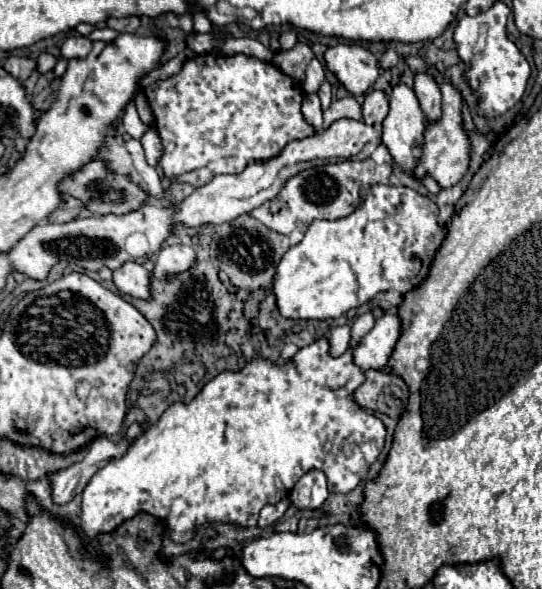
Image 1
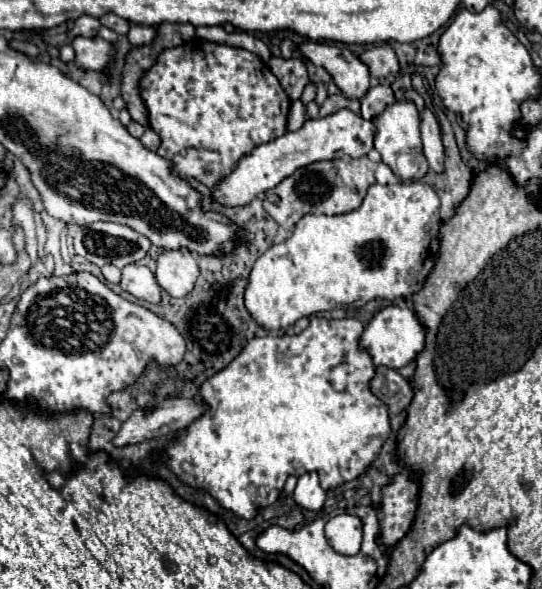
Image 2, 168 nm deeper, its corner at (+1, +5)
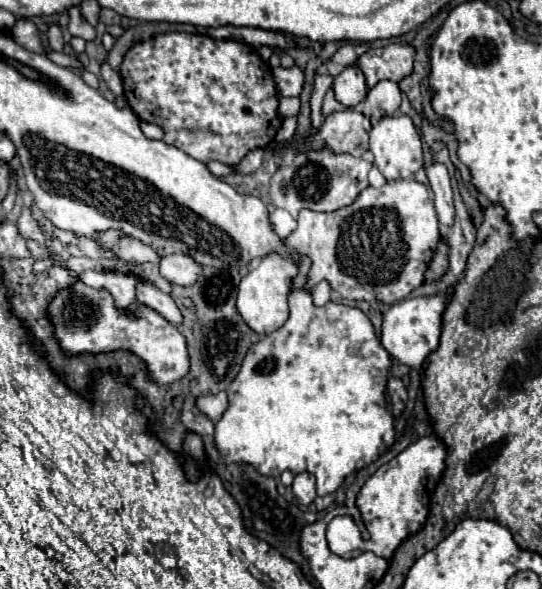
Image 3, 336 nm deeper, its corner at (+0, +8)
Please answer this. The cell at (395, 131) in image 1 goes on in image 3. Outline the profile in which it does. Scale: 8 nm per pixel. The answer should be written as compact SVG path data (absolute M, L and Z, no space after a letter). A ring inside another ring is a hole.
M407 114L383 116L371 130L369 150L375 154L375 166L387 180L409 178L419 168L423 168L423 142L417 128L413 126L413 120Z

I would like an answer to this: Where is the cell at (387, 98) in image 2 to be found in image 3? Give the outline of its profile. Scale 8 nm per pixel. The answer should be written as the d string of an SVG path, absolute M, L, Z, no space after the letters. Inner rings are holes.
M383 80L383 82L375 84L369 90L369 94L365 98L365 110L363 110L363 114L375 124L383 116L397 114L399 104L401 104L401 90L399 90L397 82Z

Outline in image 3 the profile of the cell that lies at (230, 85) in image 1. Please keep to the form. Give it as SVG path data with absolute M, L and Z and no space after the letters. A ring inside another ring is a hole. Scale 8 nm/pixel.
M169 32L159 34L147 42L135 44L123 60L121 66L125 98L131 110L145 122L163 126L165 132L177 128L191 130L207 130L233 140L241 152L251 152L255 148L265 148L275 140L283 120L279 114L279 92L273 80L269 64L259 56L259 52L239 40L215 40L203 34L185 34L185 32ZM159 78L175 80L165 82L165 86L157 86Z

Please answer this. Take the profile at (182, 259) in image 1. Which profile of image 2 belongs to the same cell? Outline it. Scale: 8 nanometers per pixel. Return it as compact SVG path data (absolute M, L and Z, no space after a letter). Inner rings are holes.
M162 251L158 257L156 281L172 297L184 297L198 279L198 263L190 251Z

